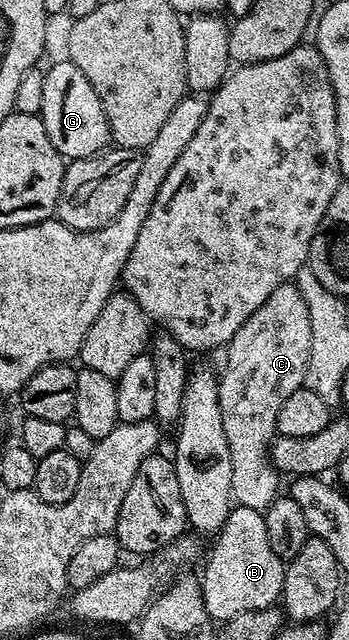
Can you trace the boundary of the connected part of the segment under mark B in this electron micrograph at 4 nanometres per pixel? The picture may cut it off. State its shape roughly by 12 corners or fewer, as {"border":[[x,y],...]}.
{"border":[[235,505],[200,573],[221,624],[275,605],[286,562]]}

